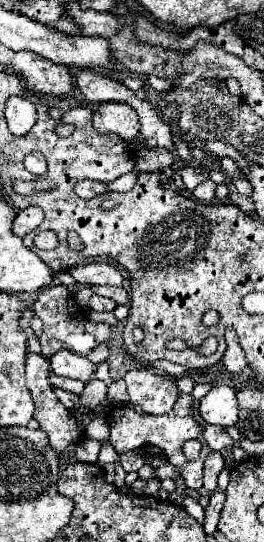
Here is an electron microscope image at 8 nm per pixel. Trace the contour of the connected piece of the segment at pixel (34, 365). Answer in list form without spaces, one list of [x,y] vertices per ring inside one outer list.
[[[27,353],[26,359],[26,383],[35,404],[33,419],[35,419],[35,421],[39,423],[39,427],[47,433],[51,447],[53,447],[57,453],[63,453],[63,451],[67,451],[71,445],[75,445],[75,443],[81,439],[81,435],[79,435],[79,431],[77,431],[77,427],[75,427],[75,417],[73,417],[73,413],[67,411],[67,409],[61,405],[61,401],[57,399],[57,395],[55,395],[55,391],[53,391],[53,385],[49,383],[49,365],[47,365],[47,361],[41,359],[37,353]]]

